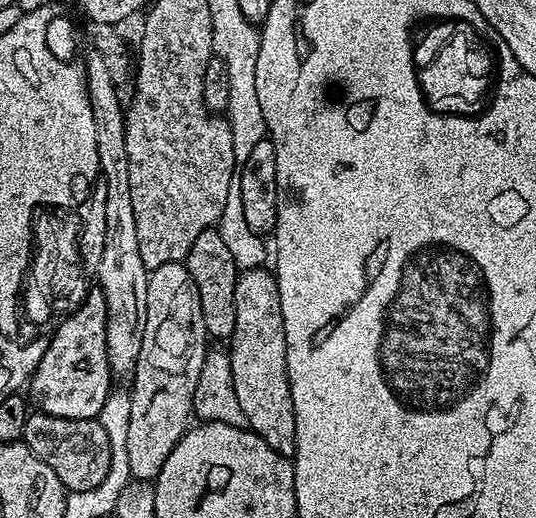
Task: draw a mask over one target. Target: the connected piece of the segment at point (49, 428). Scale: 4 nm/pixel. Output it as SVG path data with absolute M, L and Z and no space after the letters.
M32 411L25 423L22 442L37 459L41 459L41 463L53 467L57 479L61 479L64 489L70 492L89 491L109 475L109 435L105 435L105 427L101 427L98 419L61 419Z

